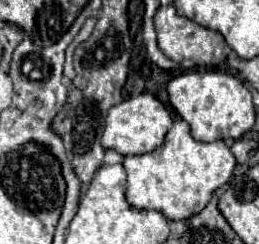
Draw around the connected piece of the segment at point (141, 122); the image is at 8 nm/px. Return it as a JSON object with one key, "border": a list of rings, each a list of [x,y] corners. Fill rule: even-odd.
{"border":[[[140,94],[110,108],[102,134],[102,146],[116,150],[122,156],[146,154],[164,142],[164,136],[170,130],[170,126],[172,126],[172,116],[164,108],[164,104],[152,94]]]}

